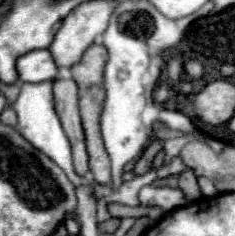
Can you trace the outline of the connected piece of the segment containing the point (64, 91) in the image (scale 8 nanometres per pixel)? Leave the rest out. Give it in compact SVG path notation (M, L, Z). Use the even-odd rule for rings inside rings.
M55 80L53 82L53 100L55 100L55 112L63 124L63 130L71 142L73 148L73 166L79 176L85 176L87 166L87 150L85 150L85 136L81 128L79 118L79 106L77 106L77 84L75 80Z

